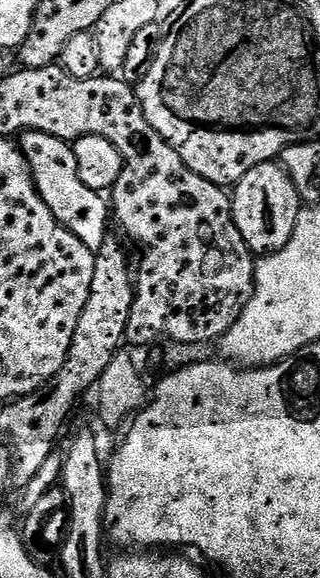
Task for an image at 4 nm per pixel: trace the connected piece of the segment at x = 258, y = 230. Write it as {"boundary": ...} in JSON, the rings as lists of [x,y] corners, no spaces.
{"boundary":[[[278,161],[257,164],[257,168],[249,168],[245,176],[235,183],[231,194],[231,211],[237,224],[237,232],[241,232],[241,240],[256,256],[266,256],[281,252],[285,244],[293,236],[297,228],[297,220],[301,213],[301,199],[293,180]]]}

